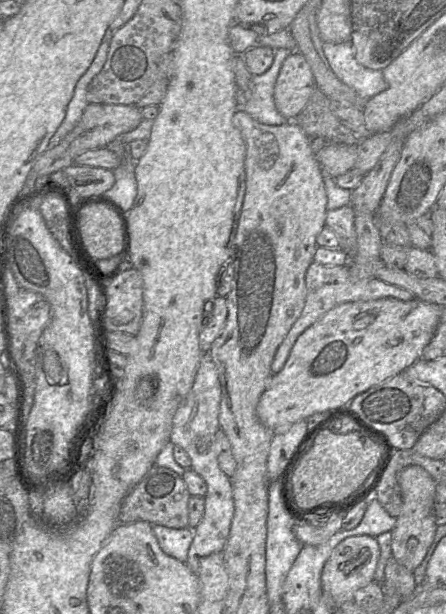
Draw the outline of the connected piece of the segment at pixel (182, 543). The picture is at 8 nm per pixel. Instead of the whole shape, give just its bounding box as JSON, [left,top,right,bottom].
[153,525,194,563]

